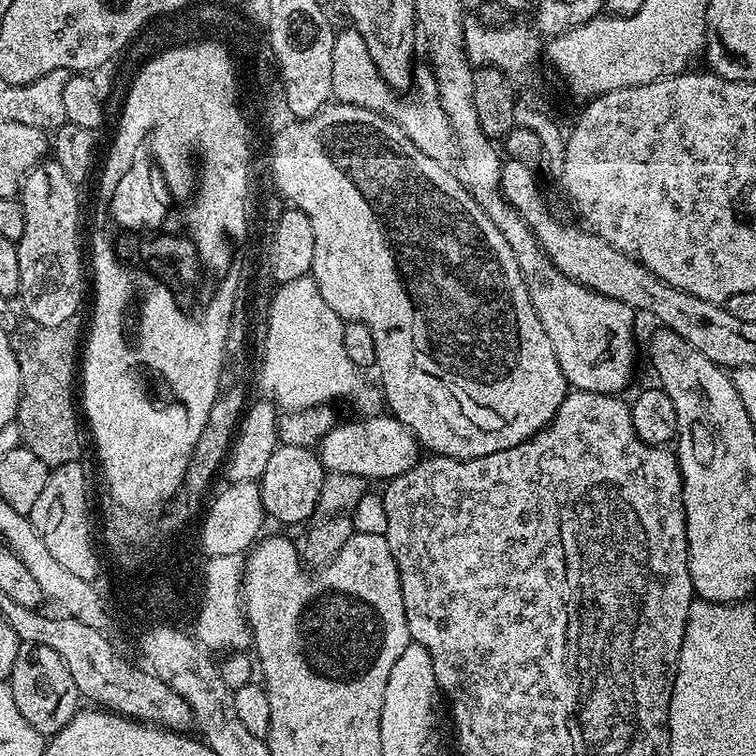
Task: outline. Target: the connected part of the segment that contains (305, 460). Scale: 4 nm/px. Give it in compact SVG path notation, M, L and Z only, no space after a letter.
M277 443L258 481L265 513L271 519L273 516L280 524L300 524L308 519L311 521L317 515L316 507L325 475L325 466L312 448Z

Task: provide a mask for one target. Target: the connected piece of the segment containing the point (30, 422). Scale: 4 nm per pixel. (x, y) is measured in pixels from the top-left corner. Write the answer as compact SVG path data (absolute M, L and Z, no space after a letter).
M73 318L62 322L62 326L50 326L49 328L41 324L27 326L28 328L21 330L20 337L17 335L12 341L12 349L16 352L18 370L20 371L20 405L16 411L16 420L24 435L23 447L30 449L34 454L38 454L38 458L42 458L42 462L46 462L50 466L74 462L75 460L80 460L82 456L80 454L80 424L82 428L82 420L78 415L78 353L82 348L82 324L80 328L78 321L79 319Z

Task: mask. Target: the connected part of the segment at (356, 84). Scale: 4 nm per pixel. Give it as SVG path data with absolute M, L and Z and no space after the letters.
M351 26L345 28L345 32L337 31L334 42L333 97L342 104L357 104L380 112L388 119L396 121L401 130L408 135L410 142L414 142L414 146L422 150L422 154L441 162L447 161L447 156L453 155L454 152L452 127L440 105L438 86L432 76L431 67L417 67L414 72L414 87L407 94L399 96L392 91L392 87L385 82L374 66L362 34L358 34Z

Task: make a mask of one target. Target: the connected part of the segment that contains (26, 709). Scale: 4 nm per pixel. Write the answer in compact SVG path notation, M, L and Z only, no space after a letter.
M21 643L10 683L19 713L45 738L57 736L76 717L82 704L78 686L74 686L74 678L70 674L70 666L66 666L58 650L45 644Z

